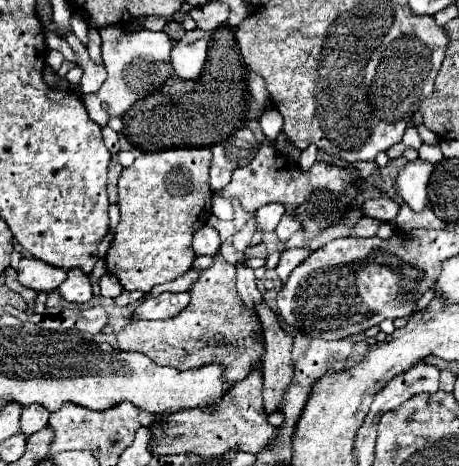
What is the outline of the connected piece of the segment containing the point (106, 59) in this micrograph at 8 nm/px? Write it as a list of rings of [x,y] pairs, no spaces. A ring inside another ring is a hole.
[[[117,25],[103,27],[99,29],[99,33],[103,39],[103,65],[107,69],[107,79],[101,85],[99,93],[83,95],[83,103],[87,107],[89,117],[99,127],[105,127],[111,117],[123,115],[135,101],[145,97],[149,91],[159,89],[165,83],[165,77],[173,75],[173,69],[169,69],[169,49],[173,47],[173,41],[165,33],[125,33]],[[103,105],[107,105],[107,109],[103,109]]]

